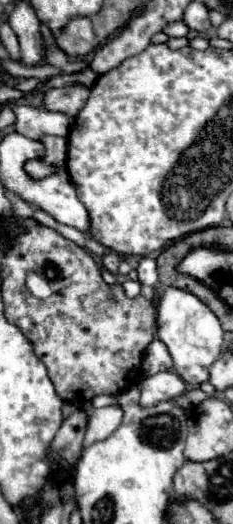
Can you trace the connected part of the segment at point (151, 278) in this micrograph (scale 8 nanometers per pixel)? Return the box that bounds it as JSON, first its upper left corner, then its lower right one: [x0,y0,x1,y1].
[137,256,159,286]

